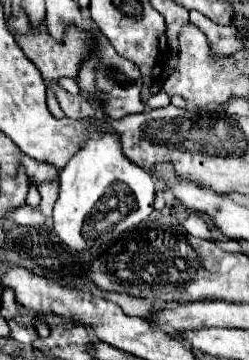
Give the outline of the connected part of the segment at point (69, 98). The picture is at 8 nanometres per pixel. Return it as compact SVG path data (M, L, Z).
M47 81L47 87L57 95L59 105L61 105L63 113L69 119L83 119L83 117L95 115L93 105L83 95L71 95L71 93L67 93L63 87L59 87L57 81Z

